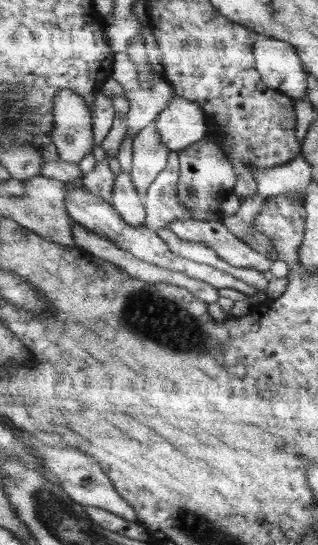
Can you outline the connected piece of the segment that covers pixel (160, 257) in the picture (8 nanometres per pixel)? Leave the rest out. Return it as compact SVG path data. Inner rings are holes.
M77 178L73 181L64 182L64 184L66 187L64 204L71 220L81 224L85 229L90 229L97 235L108 239L111 243L114 243L119 247L119 249L124 249L131 253L131 255L134 255L147 263L152 263L153 265L158 265L159 267L170 269L171 271L180 271L193 279L206 281L217 289L236 289L248 296L256 293L256 287L246 284L240 279L234 278L231 274L175 255L167 247L167 244L163 239L161 239L153 230L150 230L147 225L137 227L130 226L126 221L123 221L123 218L117 213L117 210L110 201L105 201L103 198L86 190L81 179Z

